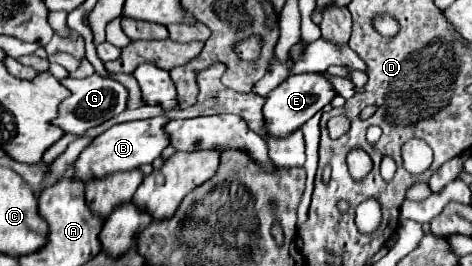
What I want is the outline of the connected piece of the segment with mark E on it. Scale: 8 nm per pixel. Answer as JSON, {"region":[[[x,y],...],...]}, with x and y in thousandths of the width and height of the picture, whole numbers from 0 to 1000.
{"region":[[[631,278],[606,293],[589,331],[581,331],[559,391],[559,496],[568,511],[610,511],[619,489],[636,489],[669,421],[678,421],[708,368],[708,331],[682,278]]]}

